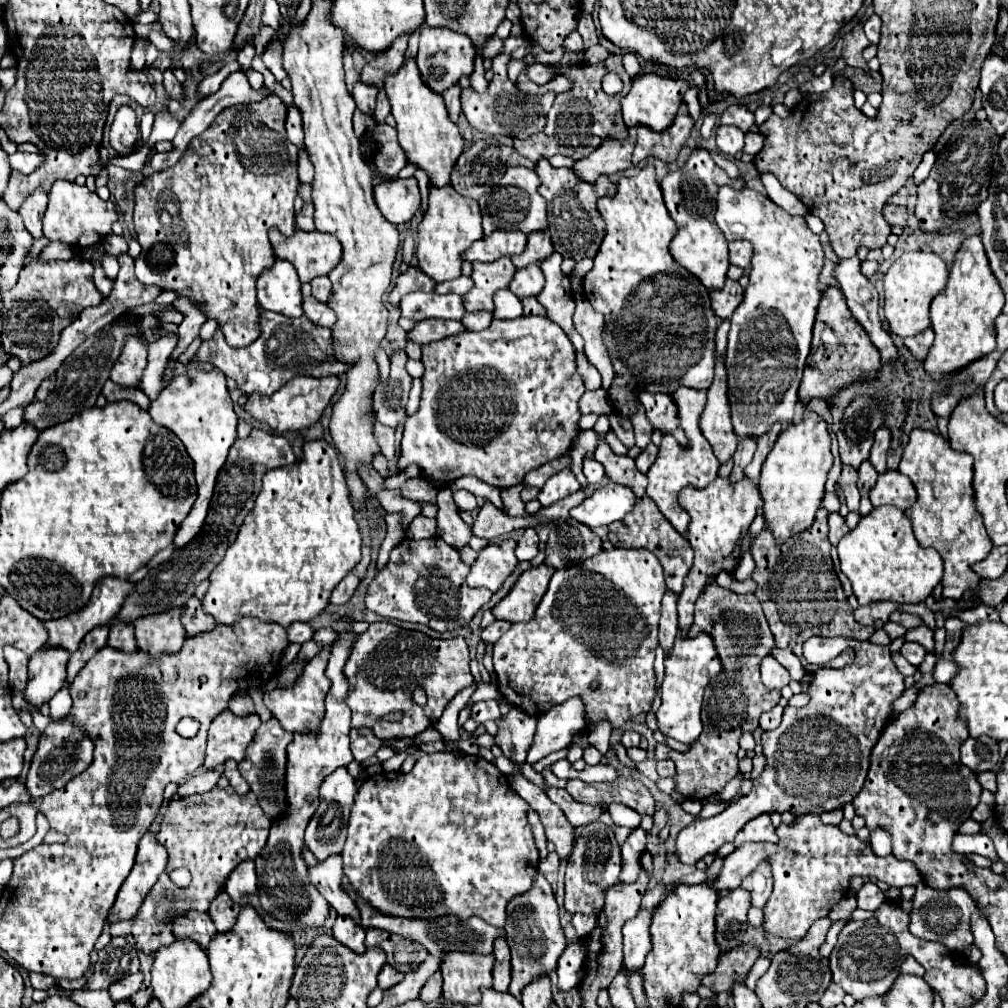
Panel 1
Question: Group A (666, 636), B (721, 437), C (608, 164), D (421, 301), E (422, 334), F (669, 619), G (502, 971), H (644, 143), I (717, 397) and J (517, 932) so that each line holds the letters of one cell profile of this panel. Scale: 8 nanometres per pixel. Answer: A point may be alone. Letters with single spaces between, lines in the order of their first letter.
A F
B I
C
D
E
G
H
J

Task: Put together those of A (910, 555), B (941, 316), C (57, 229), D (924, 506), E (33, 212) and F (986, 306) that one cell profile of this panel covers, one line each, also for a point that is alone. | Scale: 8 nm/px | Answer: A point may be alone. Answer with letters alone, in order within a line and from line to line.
A
B F
C
D
E

